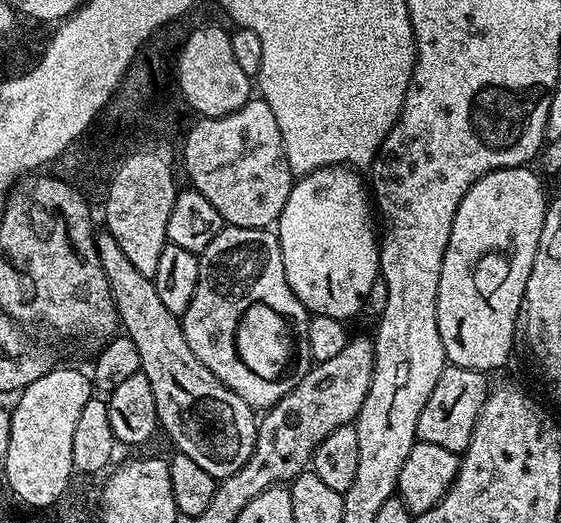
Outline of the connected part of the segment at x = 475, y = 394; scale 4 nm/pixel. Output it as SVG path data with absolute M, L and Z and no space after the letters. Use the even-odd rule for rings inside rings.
M455 366L445 367L430 393L430 399L426 401L426 406L422 406L422 414L418 414L417 441L421 444L443 446L445 450L457 454L464 453L470 446L478 414L490 391L488 380L489 377L482 372Z

